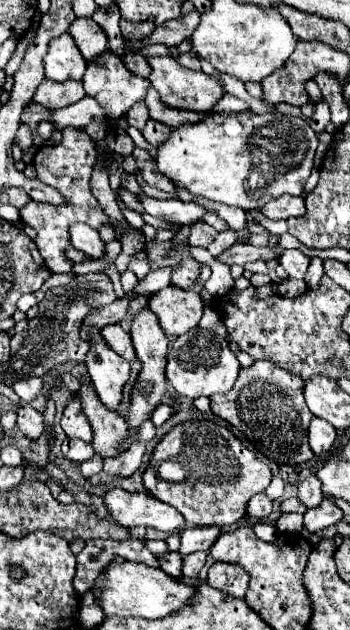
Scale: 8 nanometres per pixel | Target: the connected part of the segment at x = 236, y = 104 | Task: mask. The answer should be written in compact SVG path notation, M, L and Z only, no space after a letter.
M225 94L213 108L215 113L241 112L248 110L248 104L243 100L229 94Z

